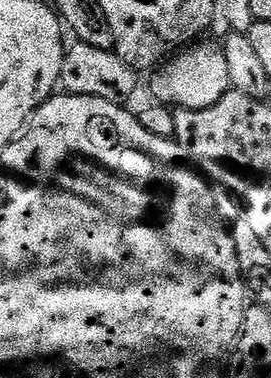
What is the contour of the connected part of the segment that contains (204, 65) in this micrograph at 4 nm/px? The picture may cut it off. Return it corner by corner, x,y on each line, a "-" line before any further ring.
205,41
184,47
152,71
153,79
149,82
149,90
157,97
154,99
158,103
170,108
198,110
215,104
231,89
224,49
220,45
212,46

